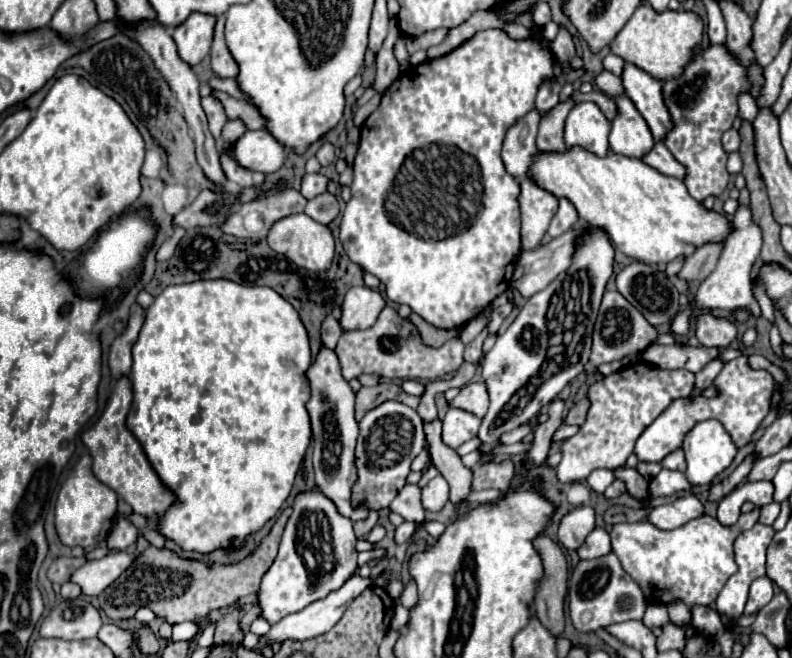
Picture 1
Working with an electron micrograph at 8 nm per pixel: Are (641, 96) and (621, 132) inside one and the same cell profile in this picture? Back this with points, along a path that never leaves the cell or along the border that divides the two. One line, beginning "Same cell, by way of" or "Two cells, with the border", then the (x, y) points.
Two cells, with the border (625, 94), (632, 100), (640, 115), (644, 117), (655, 142)

